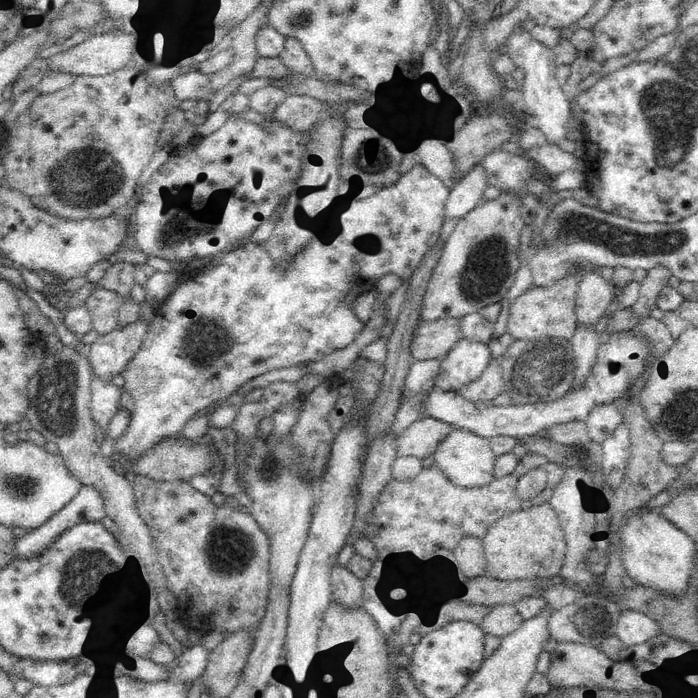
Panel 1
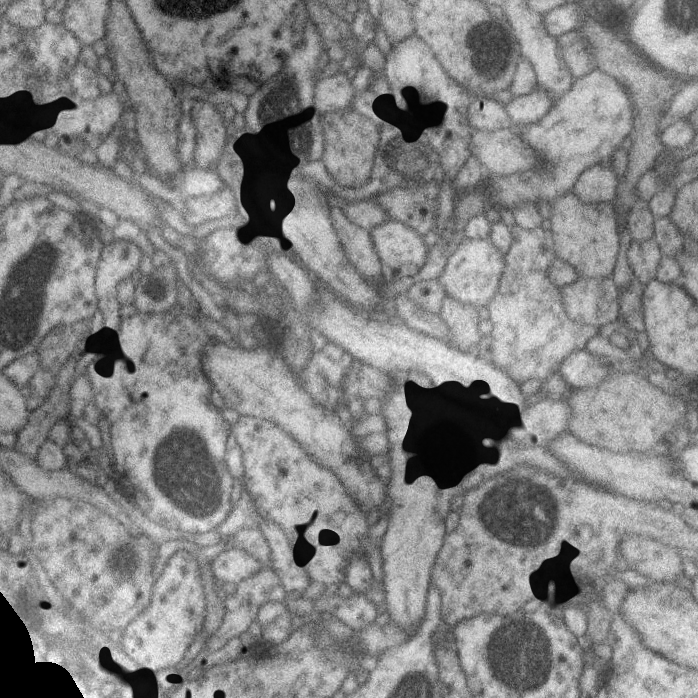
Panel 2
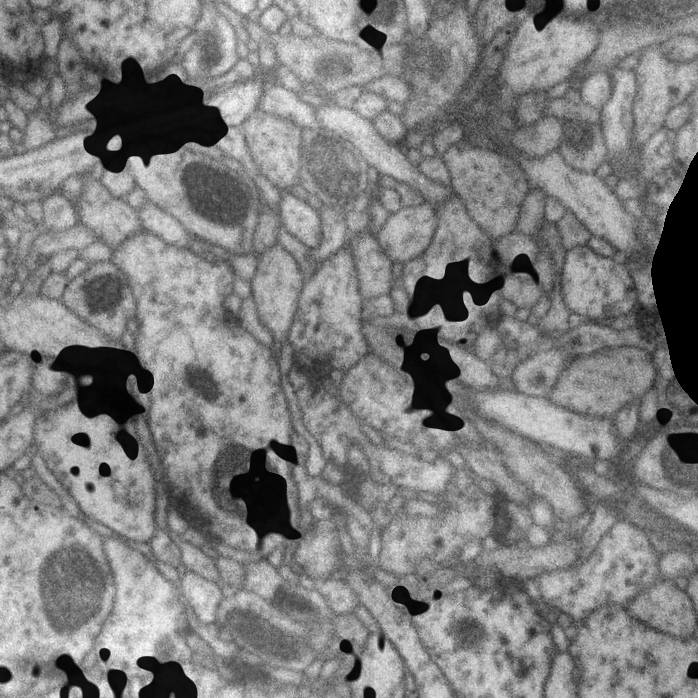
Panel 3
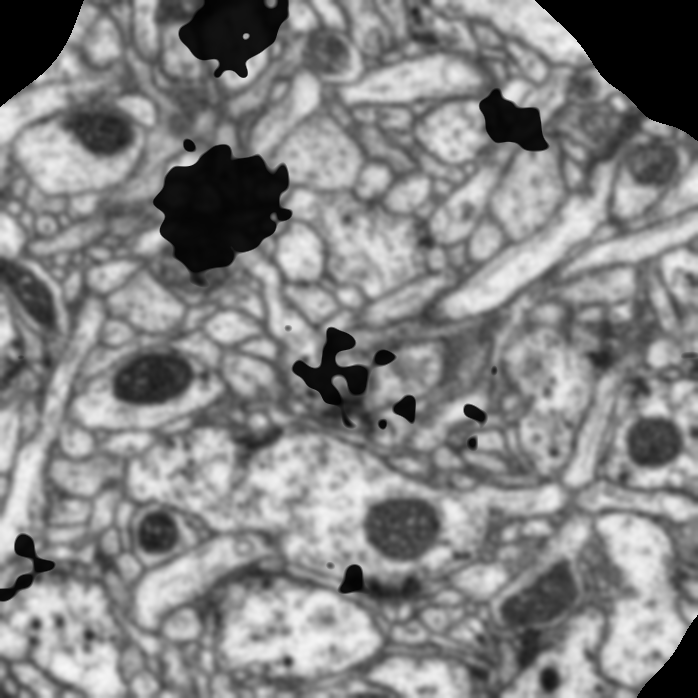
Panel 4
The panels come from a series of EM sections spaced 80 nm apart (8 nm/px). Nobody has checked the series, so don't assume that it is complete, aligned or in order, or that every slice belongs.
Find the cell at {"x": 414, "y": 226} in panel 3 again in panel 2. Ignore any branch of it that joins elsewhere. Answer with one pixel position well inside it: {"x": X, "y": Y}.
{"x": 471, "y": 275}

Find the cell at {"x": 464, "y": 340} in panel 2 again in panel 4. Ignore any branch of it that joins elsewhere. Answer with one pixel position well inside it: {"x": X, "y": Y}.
{"x": 318, "y": 305}

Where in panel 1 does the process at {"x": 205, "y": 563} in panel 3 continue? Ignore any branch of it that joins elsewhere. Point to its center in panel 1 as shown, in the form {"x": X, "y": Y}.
{"x": 103, "y": 304}

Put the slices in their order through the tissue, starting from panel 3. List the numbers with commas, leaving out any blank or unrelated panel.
3, 4, 1, 2

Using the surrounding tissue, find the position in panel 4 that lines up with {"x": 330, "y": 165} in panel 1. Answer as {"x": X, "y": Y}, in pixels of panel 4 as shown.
{"x": 189, "y": 562}

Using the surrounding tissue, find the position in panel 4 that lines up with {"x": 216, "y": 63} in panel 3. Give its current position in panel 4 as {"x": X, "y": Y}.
{"x": 47, "y": 299}

